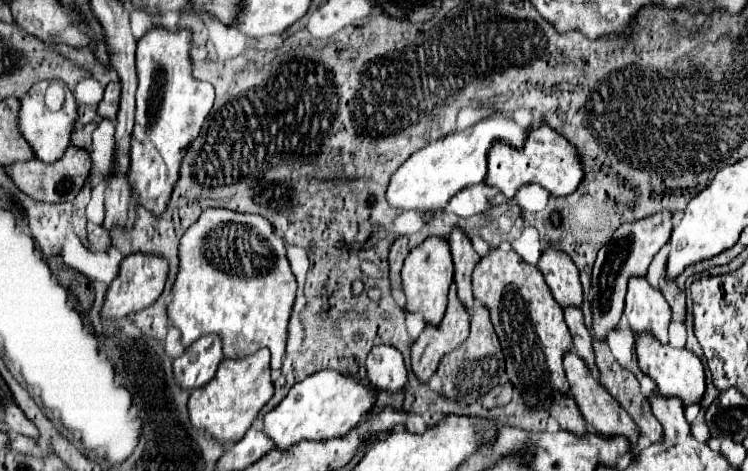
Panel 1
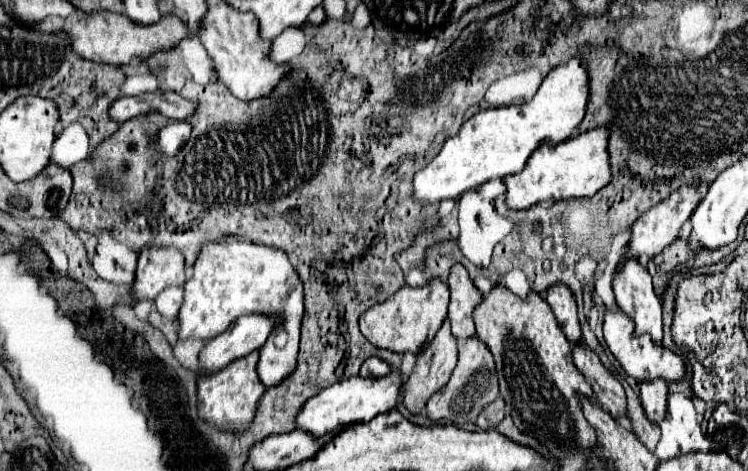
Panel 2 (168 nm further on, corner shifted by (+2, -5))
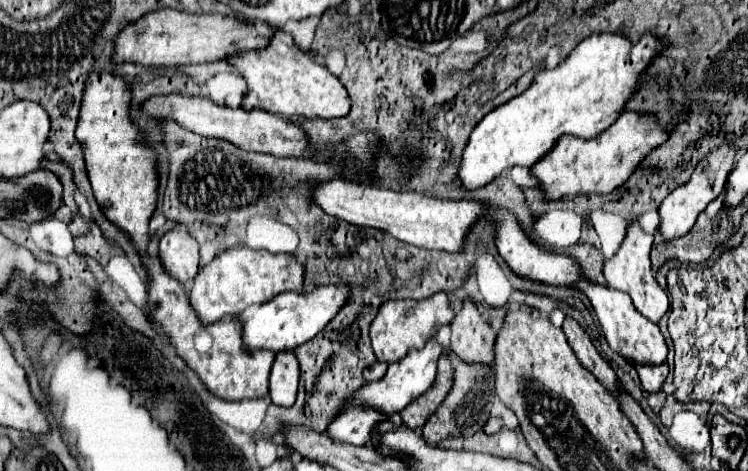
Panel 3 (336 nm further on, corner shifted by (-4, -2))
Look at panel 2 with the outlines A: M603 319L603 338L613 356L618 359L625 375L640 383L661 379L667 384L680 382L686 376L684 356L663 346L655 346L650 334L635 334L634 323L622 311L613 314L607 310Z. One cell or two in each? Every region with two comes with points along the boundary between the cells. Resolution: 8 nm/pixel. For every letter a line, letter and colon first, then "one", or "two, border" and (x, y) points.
A: one

